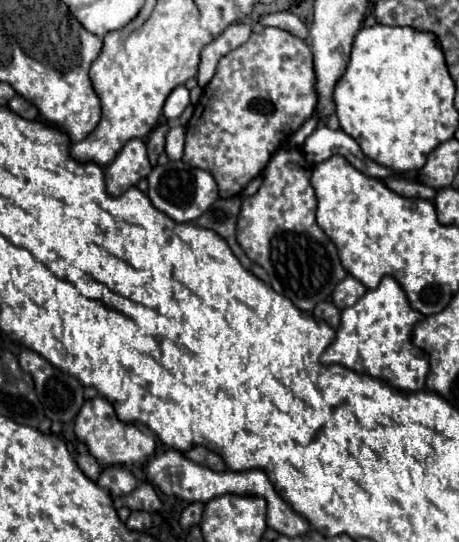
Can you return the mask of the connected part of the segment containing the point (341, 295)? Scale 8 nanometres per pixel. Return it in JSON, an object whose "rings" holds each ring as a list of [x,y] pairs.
{"rings":[[[347,276],[335,286],[335,290],[333,290],[333,304],[339,310],[343,310],[343,308],[355,304],[365,292],[367,292],[367,288],[363,288],[363,284],[359,280],[355,280],[353,276]]]}

